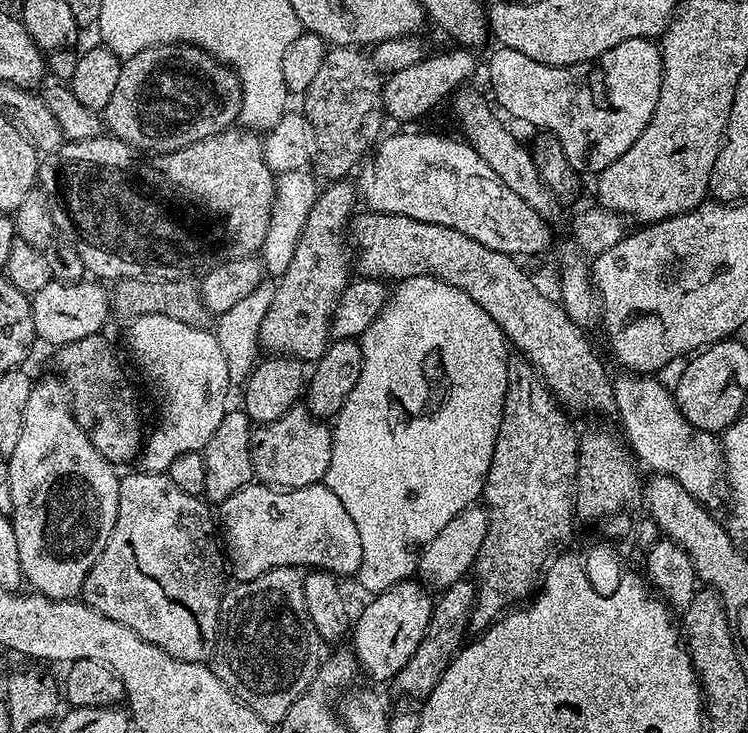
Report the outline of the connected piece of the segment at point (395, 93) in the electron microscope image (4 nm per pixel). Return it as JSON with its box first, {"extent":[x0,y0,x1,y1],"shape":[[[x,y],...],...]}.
{"extent":[383,46,476,120],"shape":[[[459,46],[453,47],[453,52],[440,52],[437,56],[425,55],[414,66],[401,72],[391,73],[383,81],[384,111],[396,120],[420,120],[431,108],[447,101],[457,90],[463,89],[464,84],[476,72],[475,51]]]}

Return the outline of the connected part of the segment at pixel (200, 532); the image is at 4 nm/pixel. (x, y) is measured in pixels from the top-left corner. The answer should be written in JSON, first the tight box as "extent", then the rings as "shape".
{"extent":[82,470,226,664],"shape":[[[143,470],[135,471],[129,476],[126,474],[120,476],[118,518],[114,522],[114,530],[110,530],[110,538],[106,542],[102,554],[98,554],[98,562],[94,562],[94,566],[86,574],[82,593],[83,603],[89,604],[90,607],[102,614],[106,614],[106,618],[114,618],[114,622],[122,622],[122,626],[130,626],[130,630],[134,630],[146,642],[166,650],[166,654],[170,654],[174,658],[186,662],[198,662],[199,664],[211,661],[212,651],[216,649],[216,631],[220,625],[220,604],[224,601],[226,591],[226,583],[224,584],[226,560],[222,555],[221,545],[218,543],[217,521],[214,519],[213,513],[212,516],[208,513],[209,505],[201,497],[186,494],[186,490],[178,490],[178,486],[174,486],[174,482],[166,474]]]}

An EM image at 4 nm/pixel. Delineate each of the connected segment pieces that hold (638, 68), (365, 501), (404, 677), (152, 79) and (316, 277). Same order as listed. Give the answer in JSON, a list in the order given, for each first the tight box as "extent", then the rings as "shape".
[{"extent":[488,38,664,174],"shape":[[[626,38],[626,42],[618,42],[618,46],[610,46],[606,54],[581,64],[558,66],[551,68],[542,62],[534,62],[534,58],[526,58],[519,50],[497,47],[496,53],[488,60],[488,84],[492,87],[491,99],[501,104],[516,120],[525,120],[541,133],[553,136],[562,146],[562,154],[566,154],[566,162],[578,174],[592,172],[598,174],[606,170],[646,130],[650,118],[654,118],[654,110],[658,106],[658,94],[662,90],[662,74],[664,63],[660,53],[660,45],[652,38]]]},{"extent":[323,276,510,594],"shape":[[[419,276],[399,281],[391,289],[384,309],[380,311],[378,318],[374,318],[374,322],[364,331],[363,336],[359,337],[358,343],[364,359],[362,374],[358,374],[354,390],[350,390],[342,410],[331,425],[332,453],[323,483],[327,484],[330,490],[334,490],[334,494],[338,494],[342,506],[346,506],[350,518],[354,518],[354,526],[358,526],[358,534],[362,537],[362,566],[358,573],[358,581],[360,580],[361,586],[368,594],[379,594],[409,579],[409,576],[417,571],[420,551],[424,545],[433,540],[438,530],[446,527],[446,522],[460,515],[462,509],[473,507],[481,499],[484,480],[492,465],[500,419],[504,413],[510,348],[505,341],[504,332],[494,322],[494,318],[490,318],[490,314],[486,314],[486,310],[482,310],[482,306],[478,306],[474,298],[446,282],[436,280],[433,276]]]},{"extent":[394,578,476,698],"shape":[[[468,578],[454,582],[435,597],[430,626],[426,626],[426,634],[422,642],[418,642],[418,650],[414,650],[414,658],[410,658],[406,666],[402,666],[394,681],[394,687],[398,691],[405,692],[408,696],[420,696],[419,698],[427,698],[432,693],[442,674],[446,674],[446,666],[450,666],[450,662],[465,643],[464,631],[469,631],[475,602],[476,585]]]},{"extent":[102,44,242,154],"shape":[[[155,44],[121,63],[118,83],[110,102],[106,102],[102,120],[107,131],[122,142],[131,144],[137,150],[147,149],[144,147],[152,144],[151,151],[161,154],[182,150],[194,142],[229,131],[240,119],[241,106],[242,86],[233,68],[221,64],[195,44]]]},{"extent":[259,179,358,362],"shape":[[[347,179],[329,183],[328,189],[324,188],[319,193],[309,217],[306,218],[305,225],[302,226],[289,269],[275,281],[274,302],[271,303],[270,310],[266,311],[266,316],[262,319],[259,337],[259,347],[265,353],[291,356],[301,362],[315,362],[320,360],[324,351],[328,349],[332,315],[337,302],[340,301],[350,283],[350,275],[348,276],[350,248],[346,243],[346,233],[349,231],[350,221],[357,211],[358,192],[353,185],[351,188],[348,183]]]}]

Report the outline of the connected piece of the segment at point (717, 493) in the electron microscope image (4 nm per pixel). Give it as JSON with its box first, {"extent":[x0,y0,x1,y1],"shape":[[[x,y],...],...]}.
{"extent":[612,374,727,505],"shape":[[[620,374],[612,382],[615,415],[620,415],[625,439],[637,459],[659,475],[670,476],[701,504],[714,505],[727,497],[727,472],[721,441],[711,432],[698,431],[676,405],[675,395],[648,374]]]}

